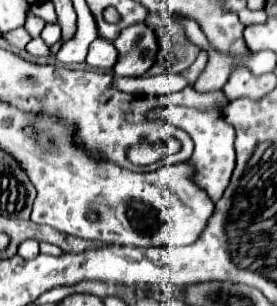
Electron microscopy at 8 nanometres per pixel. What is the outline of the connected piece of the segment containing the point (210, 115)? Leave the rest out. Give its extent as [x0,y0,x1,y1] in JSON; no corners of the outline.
[150,108,236,202]

